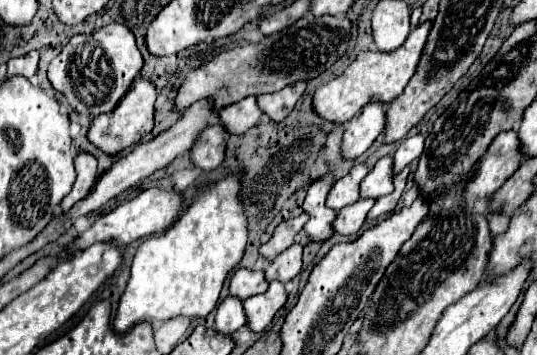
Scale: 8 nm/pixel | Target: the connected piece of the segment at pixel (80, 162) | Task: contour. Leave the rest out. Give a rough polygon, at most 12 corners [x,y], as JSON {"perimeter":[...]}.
{"perimeter":[[89,152],[75,156],[71,192],[59,204],[67,212],[97,182],[97,160]]}

